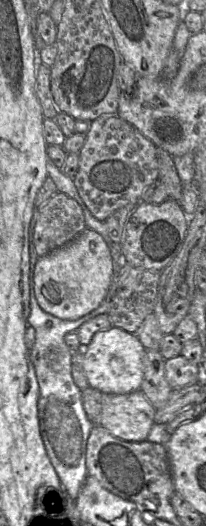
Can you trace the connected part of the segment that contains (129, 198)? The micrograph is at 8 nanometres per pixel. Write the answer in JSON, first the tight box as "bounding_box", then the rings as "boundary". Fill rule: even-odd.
{"bounding_box":[73,115,158,221],"boundary":[[[101,115],[91,121],[79,152],[79,168],[73,182],[82,201],[99,221],[117,209],[137,205],[145,189],[158,179],[157,146],[118,115]]]}

